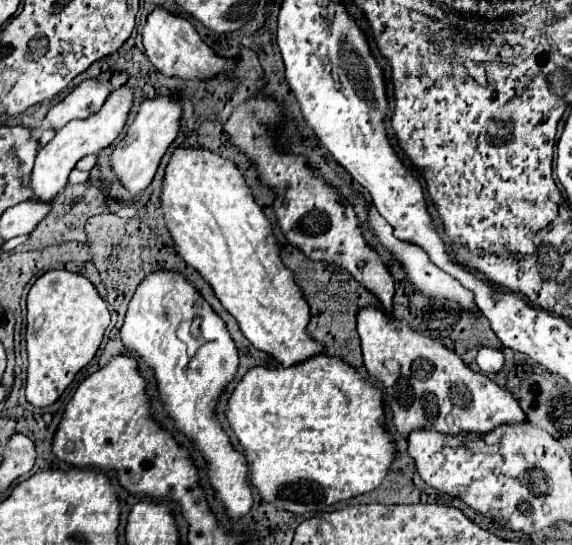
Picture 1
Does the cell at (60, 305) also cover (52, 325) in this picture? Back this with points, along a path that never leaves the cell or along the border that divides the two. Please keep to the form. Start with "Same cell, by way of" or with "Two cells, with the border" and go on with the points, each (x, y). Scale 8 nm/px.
Same cell, by way of (62, 316)

